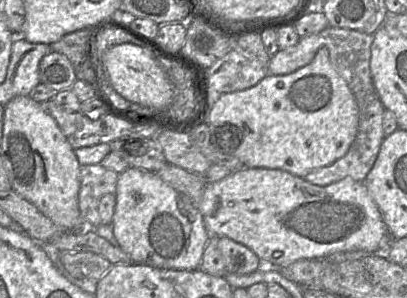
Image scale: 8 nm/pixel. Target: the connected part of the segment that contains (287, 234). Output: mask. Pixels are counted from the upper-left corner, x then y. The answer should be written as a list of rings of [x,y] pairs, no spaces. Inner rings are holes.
[[[242,167],[233,171],[220,181],[206,184],[202,198],[197,203],[197,207],[203,216],[204,225],[209,234],[217,237],[228,237],[245,245],[259,257],[262,264],[270,267],[282,268],[300,259],[323,259],[326,257],[333,257],[337,254],[353,251],[366,251],[372,254],[385,253],[386,255],[387,246],[391,242],[388,228],[383,221],[382,215],[370,193],[368,192],[364,182],[356,181],[351,177],[346,177],[338,182],[334,182],[326,186],[318,186],[311,184],[302,177],[298,177],[281,169]]]

